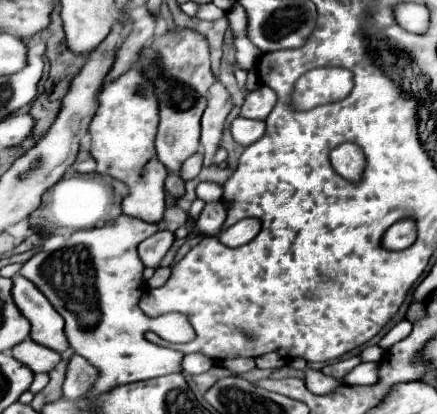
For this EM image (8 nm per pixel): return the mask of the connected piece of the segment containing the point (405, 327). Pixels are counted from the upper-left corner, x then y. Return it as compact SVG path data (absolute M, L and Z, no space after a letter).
M404 318L402 322L394 324L394 326L388 330L388 334L378 342L378 346L380 346L382 350L388 350L392 344L396 344L396 342L404 340L410 332L412 332L412 322L408 322L408 320Z

